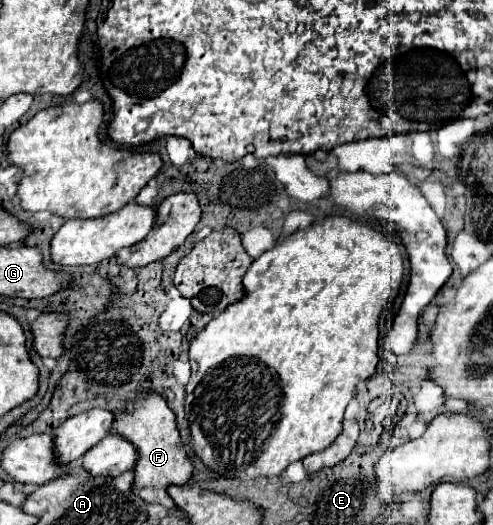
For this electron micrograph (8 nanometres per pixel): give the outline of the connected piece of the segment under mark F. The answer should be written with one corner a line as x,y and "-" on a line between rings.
142,390
138,398
120,414
116,414
112,422
112,434
132,442
138,452
132,492
138,494
144,502
162,504
166,508
174,508
172,498
168,496
168,486
184,486
192,476
192,462
186,456
186,450
180,442
180,434
176,428
174,412
168,408
166,400
154,390

